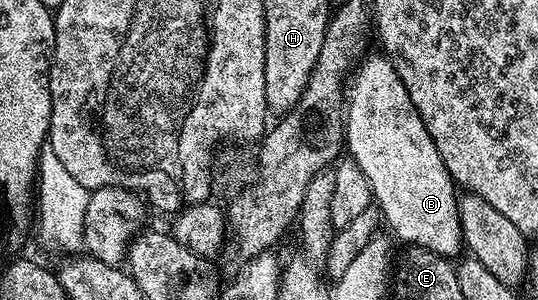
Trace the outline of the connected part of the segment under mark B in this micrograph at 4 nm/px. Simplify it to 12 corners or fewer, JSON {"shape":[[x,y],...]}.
{"shape":[[392,61],[346,86],[347,153],[397,239],[455,259],[457,187]]}

